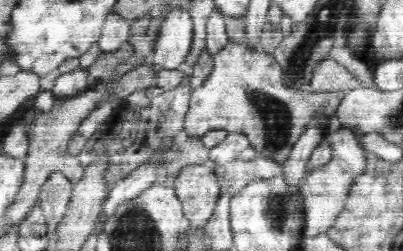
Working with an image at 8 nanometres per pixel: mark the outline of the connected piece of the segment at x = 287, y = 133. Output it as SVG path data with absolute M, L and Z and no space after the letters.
M229 40L214 55L214 66L207 79L194 88L185 117L184 130L192 141L201 141L208 131L225 129L247 135L256 153L284 163L295 142L305 133L313 119L334 121L345 91L300 94L283 85L283 68L273 55L249 49L247 43Z

